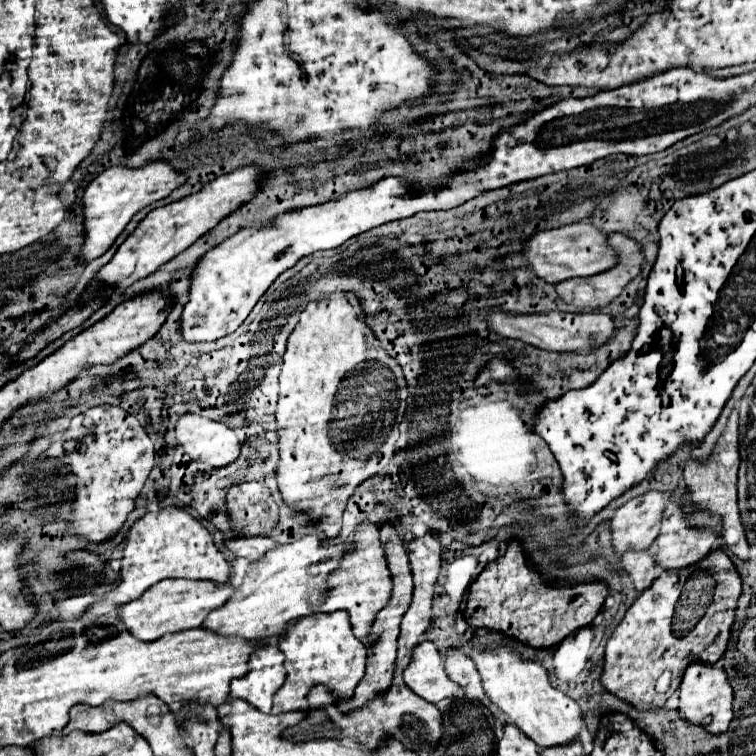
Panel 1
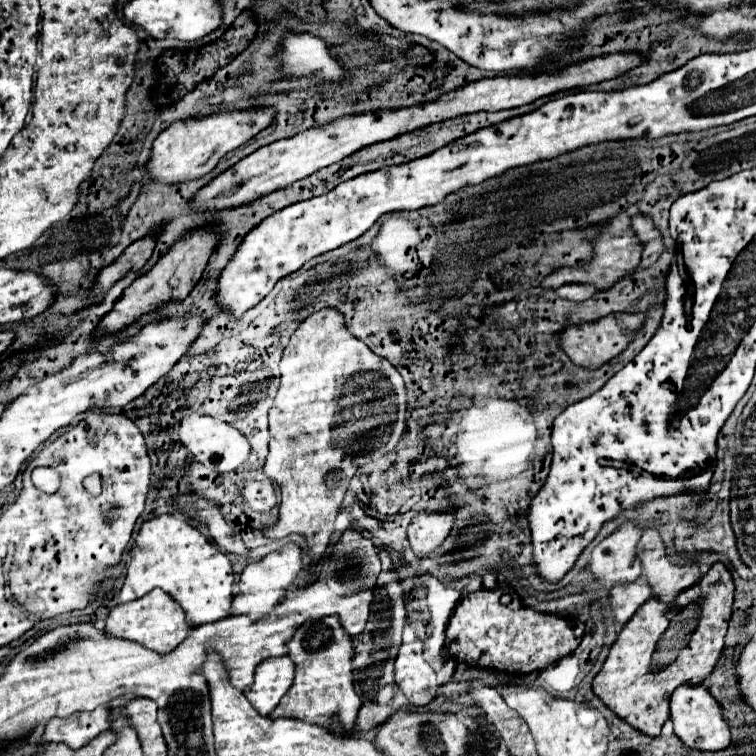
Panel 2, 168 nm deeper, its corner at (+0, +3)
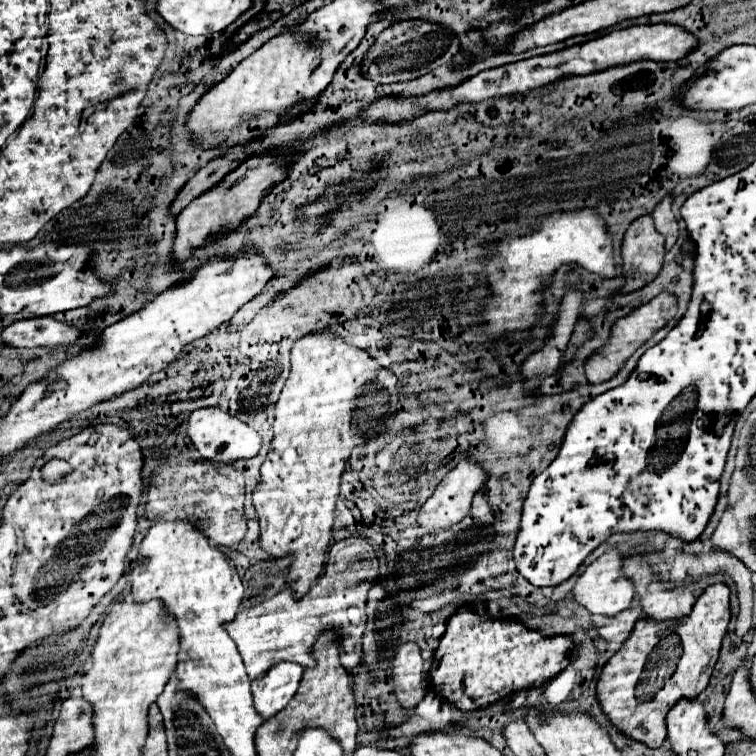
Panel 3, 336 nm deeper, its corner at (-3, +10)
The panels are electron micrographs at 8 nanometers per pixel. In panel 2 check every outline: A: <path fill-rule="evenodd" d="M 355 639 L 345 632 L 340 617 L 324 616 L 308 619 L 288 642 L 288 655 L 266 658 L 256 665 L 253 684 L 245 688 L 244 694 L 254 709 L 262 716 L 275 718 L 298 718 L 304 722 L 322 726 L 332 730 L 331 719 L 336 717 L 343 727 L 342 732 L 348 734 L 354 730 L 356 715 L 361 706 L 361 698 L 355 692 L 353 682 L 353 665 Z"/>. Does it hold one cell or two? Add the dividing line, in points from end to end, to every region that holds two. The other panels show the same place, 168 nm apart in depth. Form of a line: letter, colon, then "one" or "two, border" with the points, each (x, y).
A: two, border (286, 655), (294, 666), (293, 678), (289, 688), (269, 715)

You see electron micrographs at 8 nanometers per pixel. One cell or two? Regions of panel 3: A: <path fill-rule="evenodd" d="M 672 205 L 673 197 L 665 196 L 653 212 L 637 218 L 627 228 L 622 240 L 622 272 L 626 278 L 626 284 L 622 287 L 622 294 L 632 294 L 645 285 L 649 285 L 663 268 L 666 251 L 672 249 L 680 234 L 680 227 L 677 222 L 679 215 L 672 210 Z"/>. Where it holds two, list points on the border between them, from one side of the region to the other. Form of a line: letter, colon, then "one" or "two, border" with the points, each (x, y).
A: two, border (650, 213), (655, 227), (664, 236), (664, 248), (666, 250)

